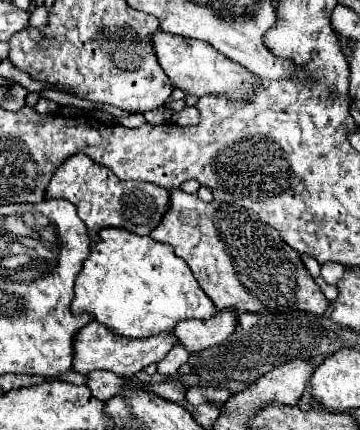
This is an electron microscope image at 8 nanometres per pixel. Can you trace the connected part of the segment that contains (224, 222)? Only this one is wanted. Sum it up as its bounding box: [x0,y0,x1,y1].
[151,188,331,316]

